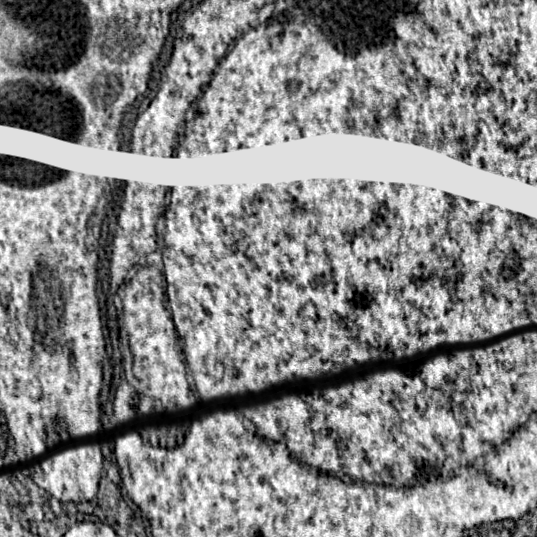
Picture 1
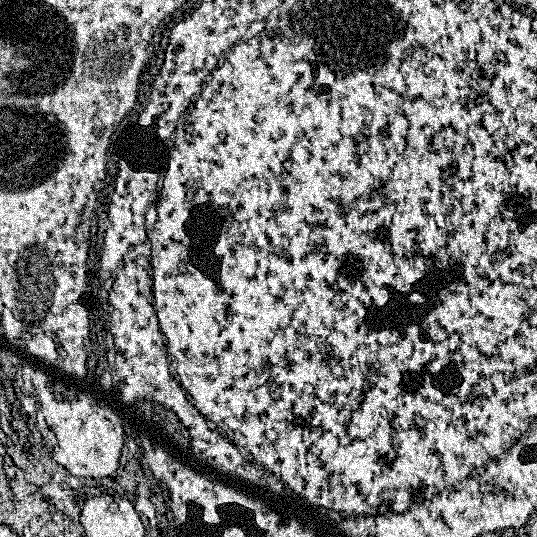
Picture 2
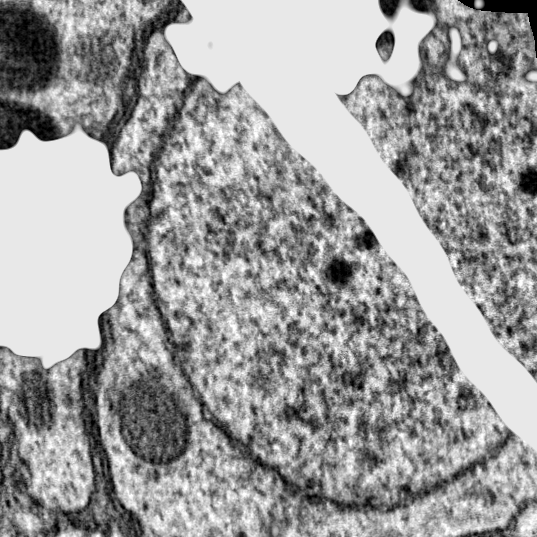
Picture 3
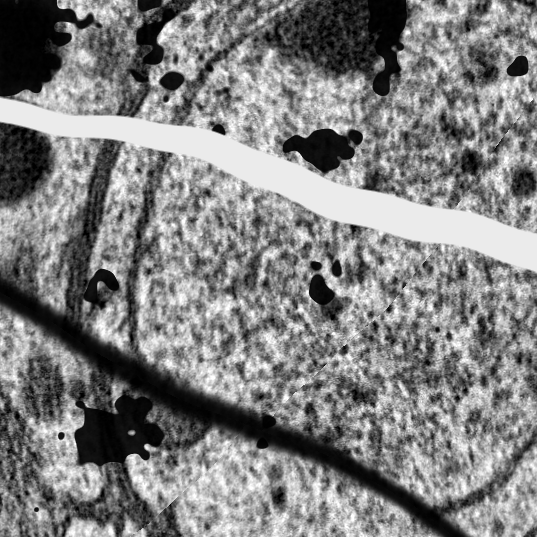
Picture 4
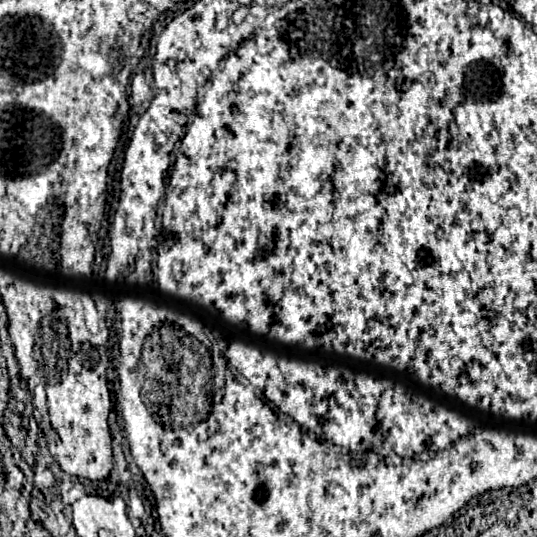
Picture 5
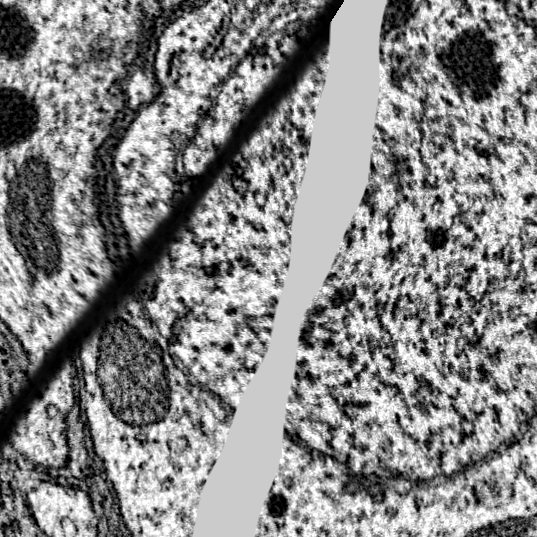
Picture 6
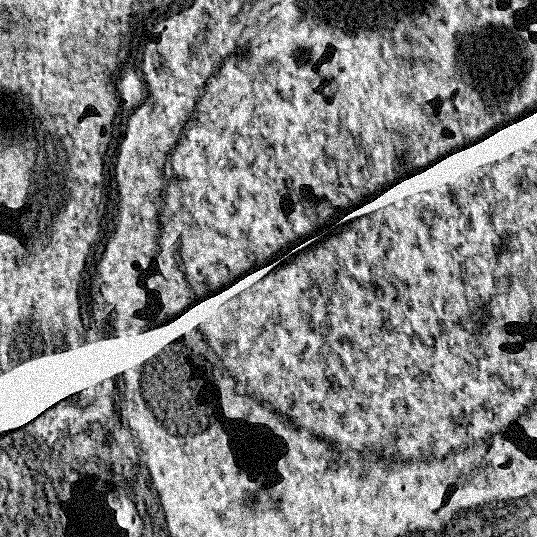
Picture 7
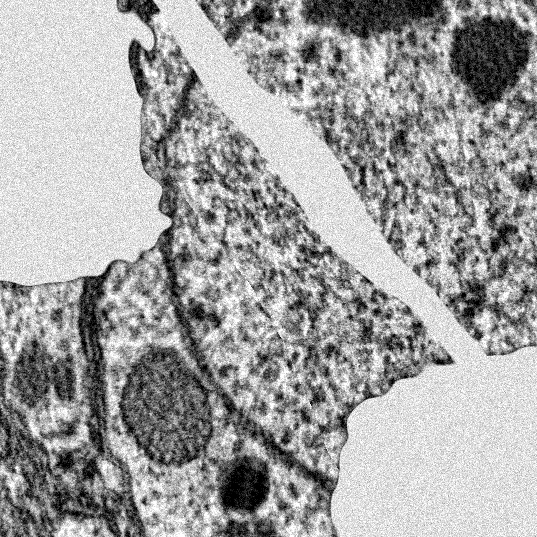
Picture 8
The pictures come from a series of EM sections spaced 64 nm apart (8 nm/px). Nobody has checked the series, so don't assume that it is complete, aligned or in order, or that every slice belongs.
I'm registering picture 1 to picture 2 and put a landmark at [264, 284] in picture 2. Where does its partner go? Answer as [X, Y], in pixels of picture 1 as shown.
[277, 306]

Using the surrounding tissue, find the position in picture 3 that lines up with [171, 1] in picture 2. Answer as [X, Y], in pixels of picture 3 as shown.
[152, 12]

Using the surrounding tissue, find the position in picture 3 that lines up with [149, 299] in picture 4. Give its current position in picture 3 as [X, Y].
[166, 257]

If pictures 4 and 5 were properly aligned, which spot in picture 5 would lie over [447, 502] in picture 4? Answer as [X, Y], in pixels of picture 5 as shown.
[466, 431]

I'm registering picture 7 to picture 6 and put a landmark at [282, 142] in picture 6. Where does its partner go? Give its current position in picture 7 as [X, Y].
[337, 152]

